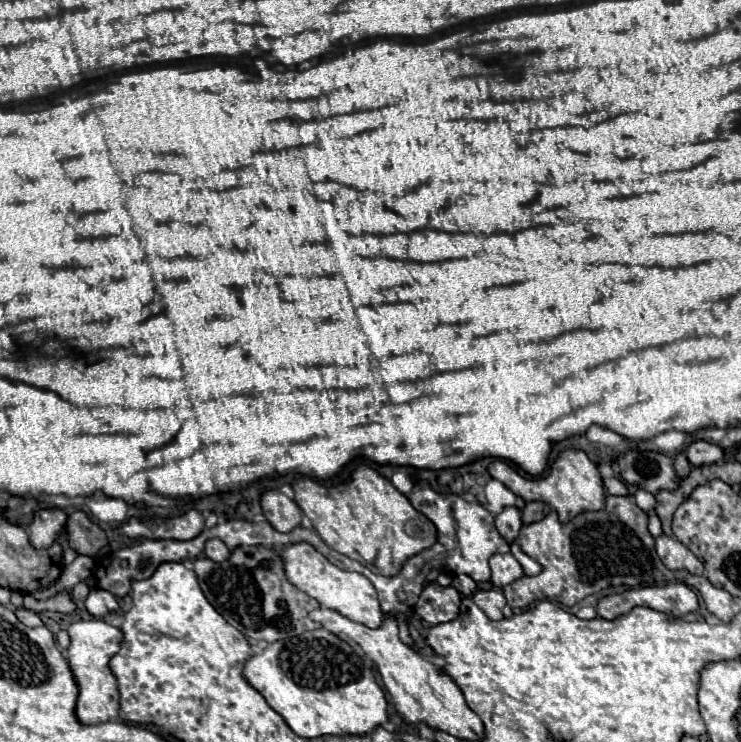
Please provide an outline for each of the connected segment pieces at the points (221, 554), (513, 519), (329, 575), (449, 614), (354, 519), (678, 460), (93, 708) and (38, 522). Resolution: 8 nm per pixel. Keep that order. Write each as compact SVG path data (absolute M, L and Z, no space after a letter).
M208 540L204 554L214 562L224 562L230 556L230 550L226 548L226 544L222 544L222 540Z
M510 506L510 508L504 508L498 516L496 516L496 528L500 532L500 536L512 544L516 538L518 538L518 532L522 528L522 518L520 518L520 512L518 508Z
M300 542L300 544L290 544L284 546L284 552L280 552L280 556L286 562L286 576L288 580L298 586L302 592L306 592L308 596L316 598L324 608L336 610L342 616L360 622L368 628L380 628L382 620L384 620L384 612L378 604L378 594L376 588L372 586L372 582L358 574L358 572L348 572L348 570L340 570L338 566L330 564L318 550L314 550L310 544Z
M428 584L416 602L416 614L432 626L444 624L458 616L460 600L462 598L456 588L452 586L442 588L438 584Z
M366 464L354 470L348 484L330 490L322 490L322 484L312 478L296 478L292 488L296 492L296 504L332 550L358 560L384 576L396 576L408 558L436 542L436 526L420 514L410 500L390 484L390 480L382 478Z
M684 452L676 454L676 458L674 458L674 468L676 468L676 472L678 472L680 478L688 478L692 466L690 466L690 462L688 462L688 458L686 458Z
M88 620L88 622L74 622L68 628L68 634L72 638L68 648L68 664L72 668L72 674L78 682L80 694L78 694L78 706L76 714L82 724L102 724L118 718L118 682L110 670L110 658L118 654L122 644L122 630L116 626L106 624L104 620Z
M40 510L34 514L34 520L30 524L30 544L34 548L50 548L58 534L66 526L66 514L62 510Z

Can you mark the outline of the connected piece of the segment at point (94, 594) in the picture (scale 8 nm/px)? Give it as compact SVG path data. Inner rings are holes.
M94 588L88 598L86 598L86 610L94 616L94 618L104 618L110 612L118 610L118 600L114 594Z

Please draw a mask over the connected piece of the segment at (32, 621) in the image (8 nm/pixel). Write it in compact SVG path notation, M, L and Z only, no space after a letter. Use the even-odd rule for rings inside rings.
M18 608L16 610L16 616L22 624L26 626L42 626L44 622L40 620L40 614L38 612L32 612L32 610L26 610L26 608Z

